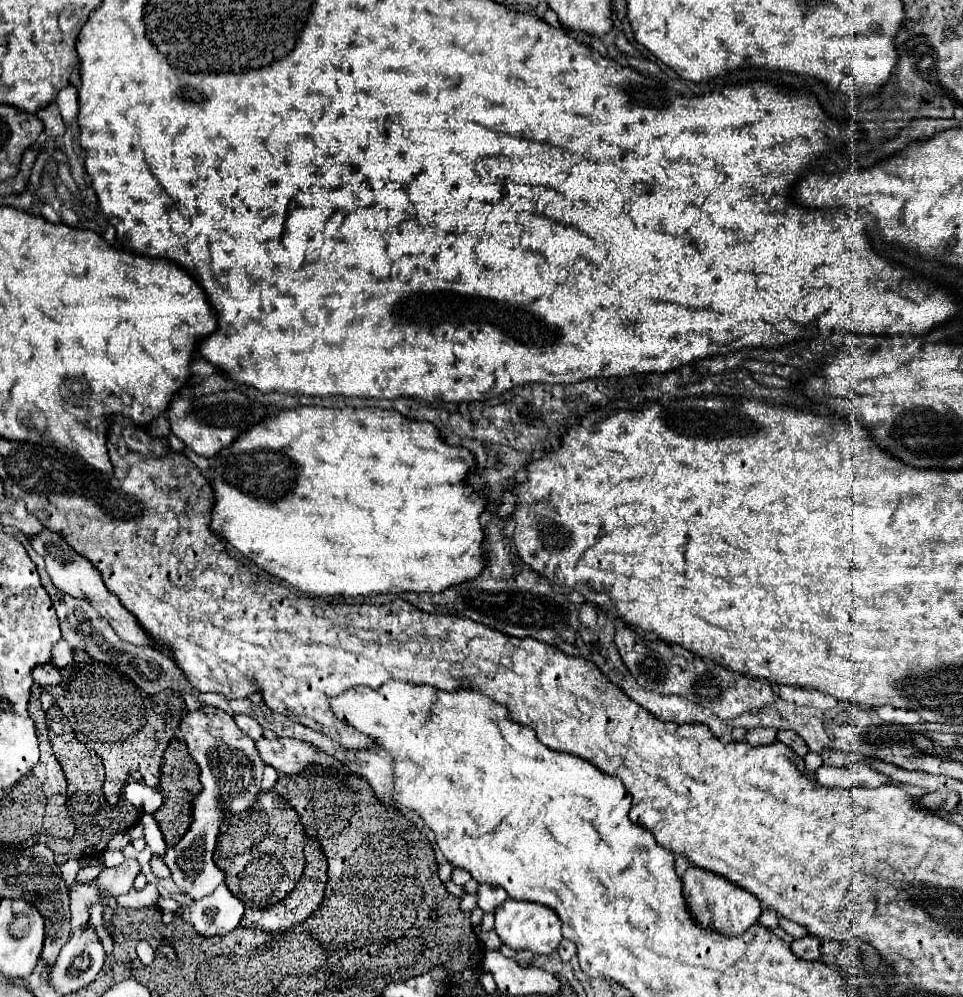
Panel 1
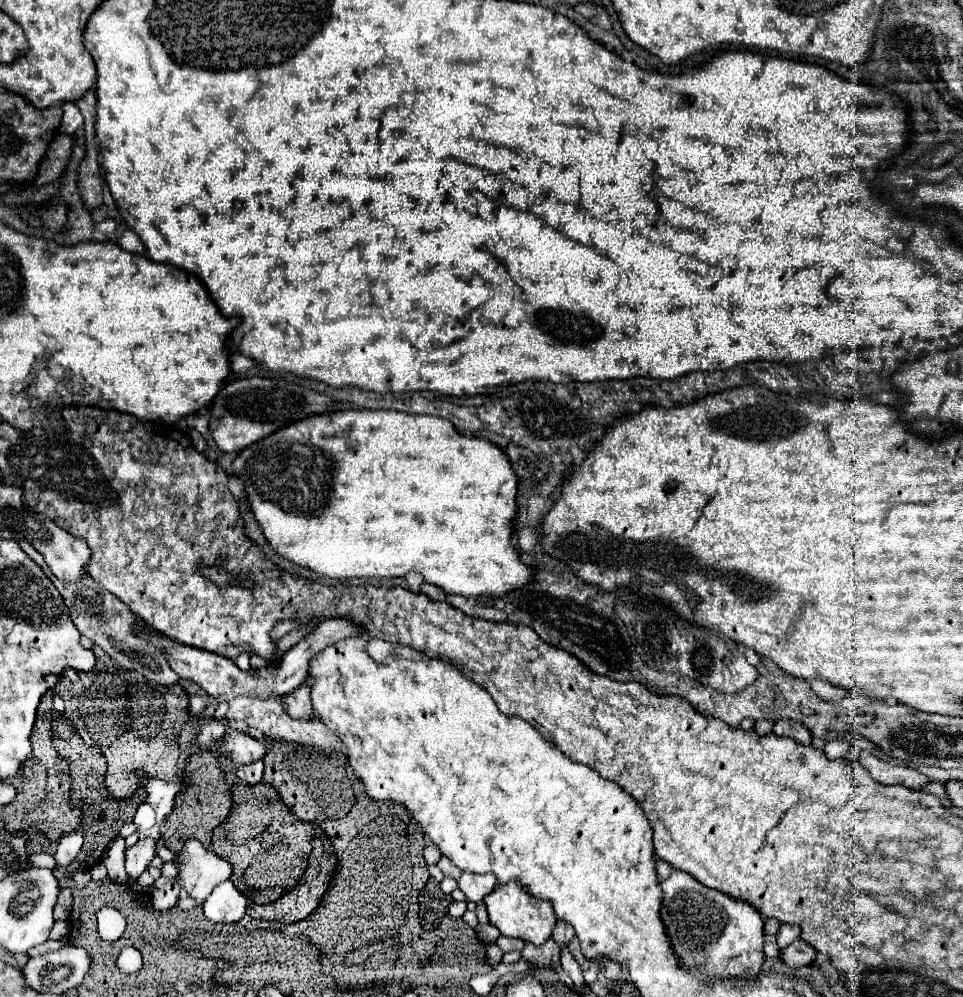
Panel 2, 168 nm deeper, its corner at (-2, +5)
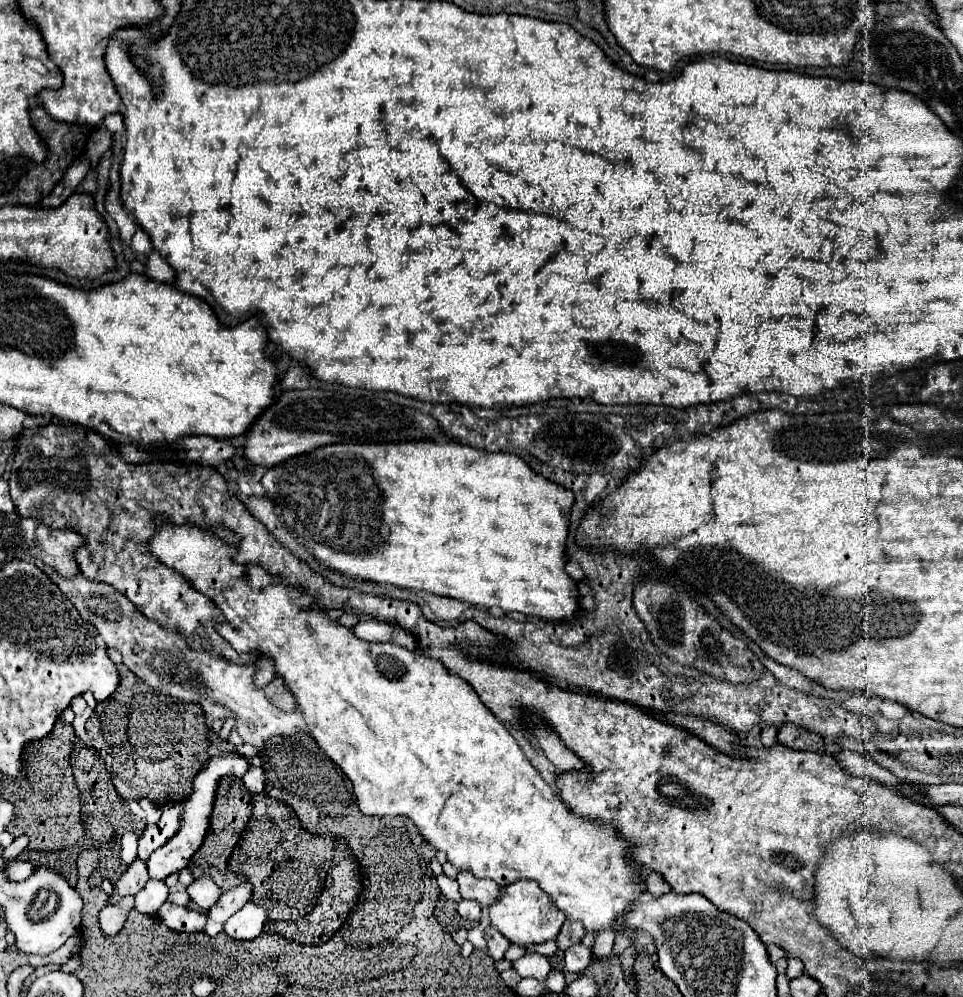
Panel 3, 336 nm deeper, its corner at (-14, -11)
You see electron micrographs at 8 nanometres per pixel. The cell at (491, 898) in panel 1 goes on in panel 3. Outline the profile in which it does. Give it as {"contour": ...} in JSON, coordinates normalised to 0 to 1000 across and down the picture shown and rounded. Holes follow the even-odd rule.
{"contour":[[[478,873],[474,883],[478,887],[480,901],[496,903],[501,909],[507,909],[509,905],[515,903],[515,899],[519,899],[519,889],[513,883],[494,881],[488,873]]]}

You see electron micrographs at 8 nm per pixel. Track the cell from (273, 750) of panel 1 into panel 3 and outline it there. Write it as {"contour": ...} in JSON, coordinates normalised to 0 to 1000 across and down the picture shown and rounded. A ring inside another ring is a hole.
{"contour":[[[237,754],[235,758],[220,758],[214,764],[214,768],[199,782],[199,796],[189,804],[189,826],[187,826],[185,835],[170,849],[160,853],[156,863],[154,863],[156,881],[170,883],[172,879],[177,879],[181,875],[187,875],[195,869],[197,861],[210,849],[212,839],[218,830],[218,816],[220,816],[220,810],[222,810],[222,798],[224,798],[226,784],[231,782],[231,778],[251,778],[255,774],[255,770],[258,770],[258,762],[253,758],[243,756],[243,754]]]}

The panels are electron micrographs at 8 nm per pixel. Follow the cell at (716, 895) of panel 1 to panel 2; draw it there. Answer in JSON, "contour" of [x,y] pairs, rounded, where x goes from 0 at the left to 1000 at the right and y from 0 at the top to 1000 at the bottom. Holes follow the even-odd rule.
{"contour":[[[700,873],[694,883],[687,885],[690,893],[690,907],[687,907],[687,923],[692,933],[696,935],[696,943],[700,947],[700,955],[704,961],[717,971],[737,971],[737,983],[744,979],[783,979],[789,975],[793,967],[793,925],[791,917],[783,913],[781,907],[773,903],[762,903],[746,893],[737,893],[735,889],[727,887],[723,881],[708,873]]]}

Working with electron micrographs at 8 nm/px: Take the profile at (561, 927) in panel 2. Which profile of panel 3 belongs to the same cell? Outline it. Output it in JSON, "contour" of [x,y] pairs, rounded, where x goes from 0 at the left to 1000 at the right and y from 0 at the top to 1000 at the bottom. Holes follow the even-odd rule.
{"contour":[[[588,923],[579,935],[579,941],[577,941],[577,949],[579,953],[590,953],[594,947],[600,947],[604,945],[606,941],[606,931],[602,925],[594,925],[594,923]]]}

